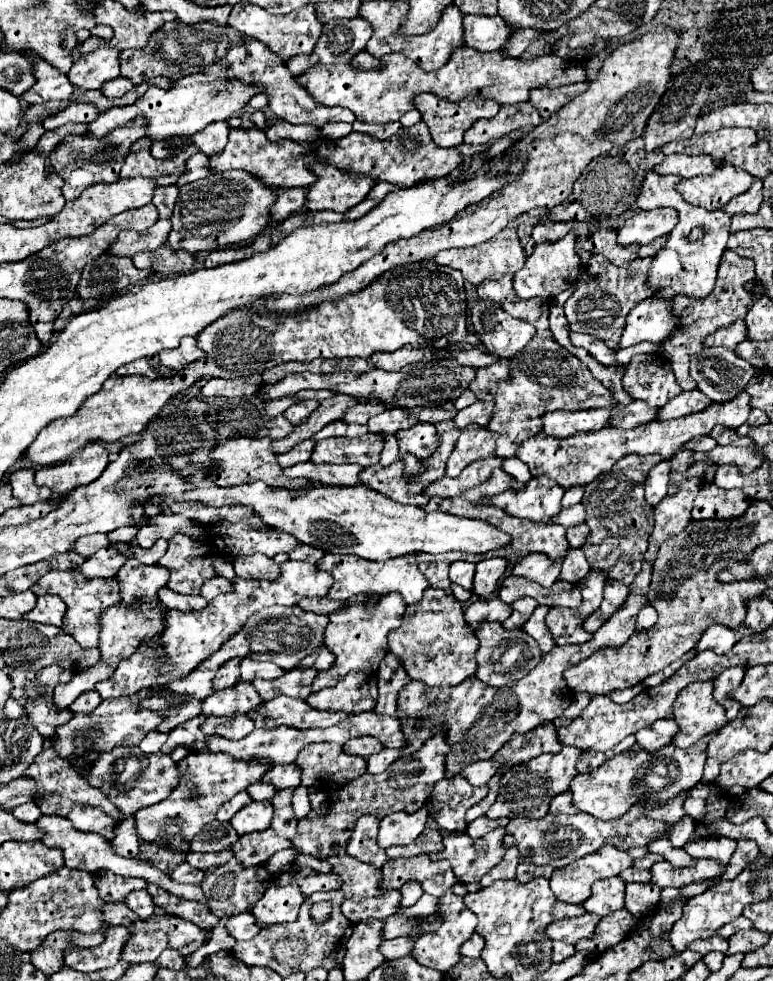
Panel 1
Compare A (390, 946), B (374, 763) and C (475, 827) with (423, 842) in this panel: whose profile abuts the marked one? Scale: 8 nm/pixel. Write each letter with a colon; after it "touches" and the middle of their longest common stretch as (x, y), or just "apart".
A: apart
B: apart
C: apart

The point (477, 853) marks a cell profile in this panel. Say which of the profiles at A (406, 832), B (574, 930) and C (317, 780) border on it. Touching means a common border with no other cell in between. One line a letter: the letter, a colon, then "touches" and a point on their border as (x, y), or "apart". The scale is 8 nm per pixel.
A: apart
B: apart
C: apart

